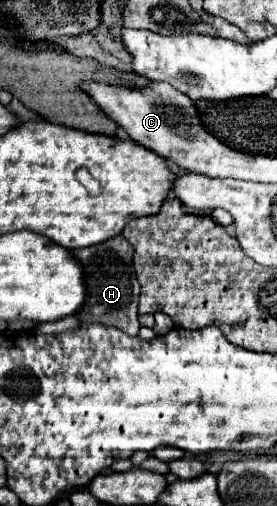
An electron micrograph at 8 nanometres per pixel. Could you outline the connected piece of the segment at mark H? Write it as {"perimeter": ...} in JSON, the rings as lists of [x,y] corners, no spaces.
{"perimeter":[[[122,235],[98,245],[98,247],[84,247],[74,249],[74,257],[82,261],[86,267],[86,289],[88,289],[88,301],[80,315],[96,315],[96,317],[80,317],[82,321],[96,321],[102,325],[118,327],[128,335],[138,335],[140,323],[138,323],[138,295],[140,285],[136,281],[134,265],[132,265],[132,245],[126,243]]]}

